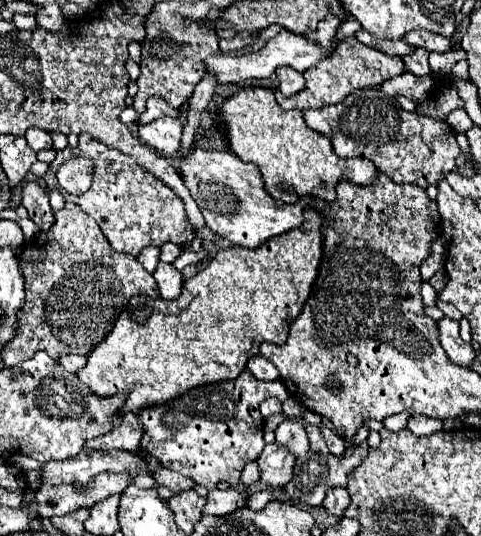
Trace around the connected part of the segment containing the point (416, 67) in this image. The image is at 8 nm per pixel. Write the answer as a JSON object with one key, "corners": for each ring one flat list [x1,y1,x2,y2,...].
{"corners":[[415,49,415,53,411,53,409,57,403,57,403,63,405,63,405,67,407,67,409,73,427,75,427,73,431,73,427,57,429,57,429,53,425,49]]}

